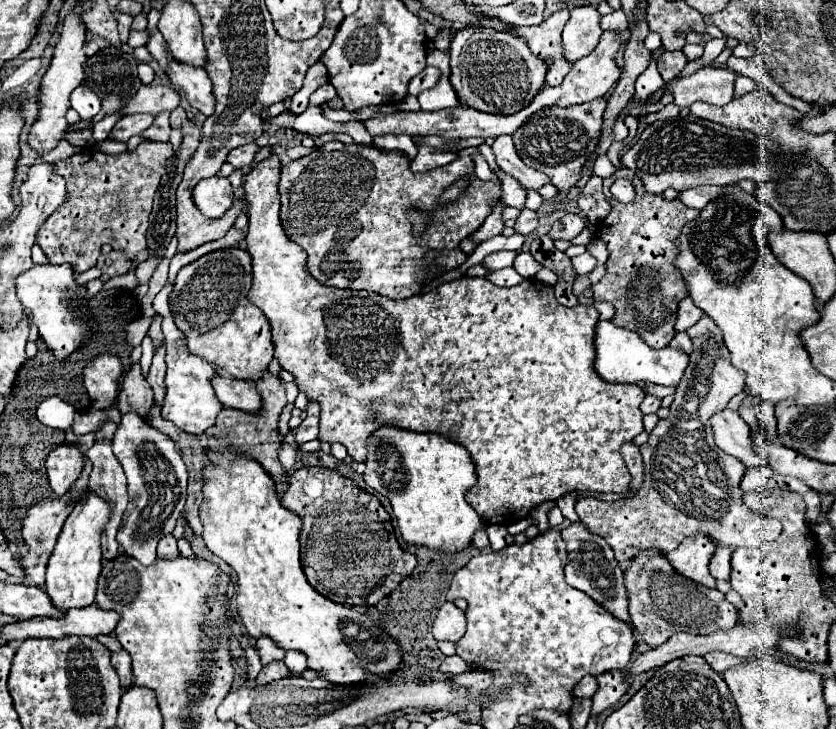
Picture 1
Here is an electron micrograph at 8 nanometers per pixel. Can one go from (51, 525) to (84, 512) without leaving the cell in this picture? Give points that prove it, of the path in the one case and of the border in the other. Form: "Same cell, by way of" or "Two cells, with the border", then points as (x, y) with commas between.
Two cells, with the border (44, 588), (46, 566), (57, 544), (57, 539), (61, 534), (63, 525), (67, 517), (72, 513), (72, 510), (87, 496), (89, 489)

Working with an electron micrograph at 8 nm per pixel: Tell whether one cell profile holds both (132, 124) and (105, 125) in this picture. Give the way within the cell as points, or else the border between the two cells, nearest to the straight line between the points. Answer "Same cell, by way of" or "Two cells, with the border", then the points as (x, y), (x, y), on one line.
Two cells, with the border (110, 138), (111, 131), (125, 115)

